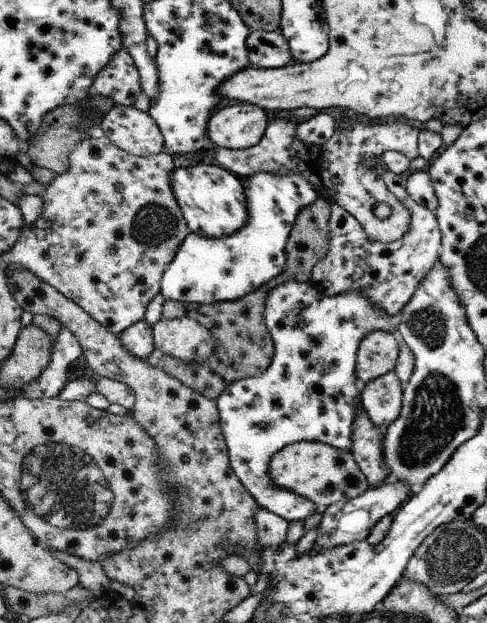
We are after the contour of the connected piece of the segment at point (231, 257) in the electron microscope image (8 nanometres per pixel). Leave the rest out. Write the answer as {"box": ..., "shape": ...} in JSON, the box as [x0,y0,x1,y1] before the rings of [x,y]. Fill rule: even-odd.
{"box":[161,172,319,304],"shape":[[[258,172],[243,181],[248,208],[244,228],[226,238],[206,238],[189,232],[162,275],[161,294],[165,300],[188,304],[232,302],[282,274],[286,266],[286,244],[298,213],[310,208],[319,194],[302,173]]]}

